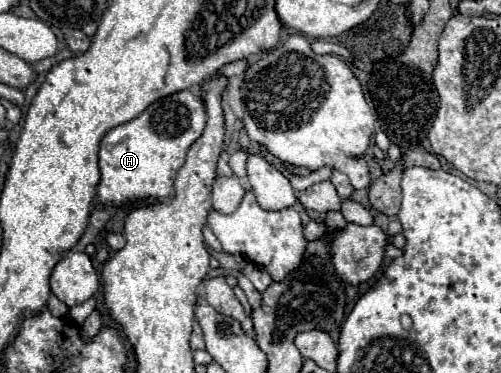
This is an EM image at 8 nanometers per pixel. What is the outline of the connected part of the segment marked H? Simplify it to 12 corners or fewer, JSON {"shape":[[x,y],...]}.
{"shape":[[190,90],[100,142],[100,202],[174,196],[206,126]]}

